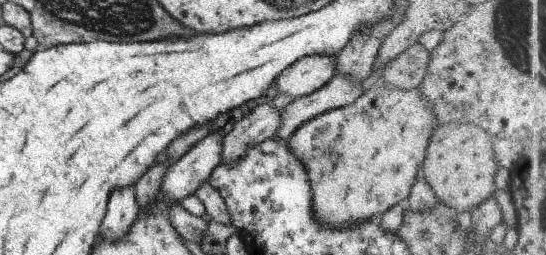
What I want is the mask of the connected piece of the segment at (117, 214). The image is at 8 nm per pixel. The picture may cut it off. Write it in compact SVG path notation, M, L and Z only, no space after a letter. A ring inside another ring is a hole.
M130 186L112 190L106 204L106 216L100 226L100 236L120 238L122 234L126 234L131 222L135 221L138 211L134 192Z

